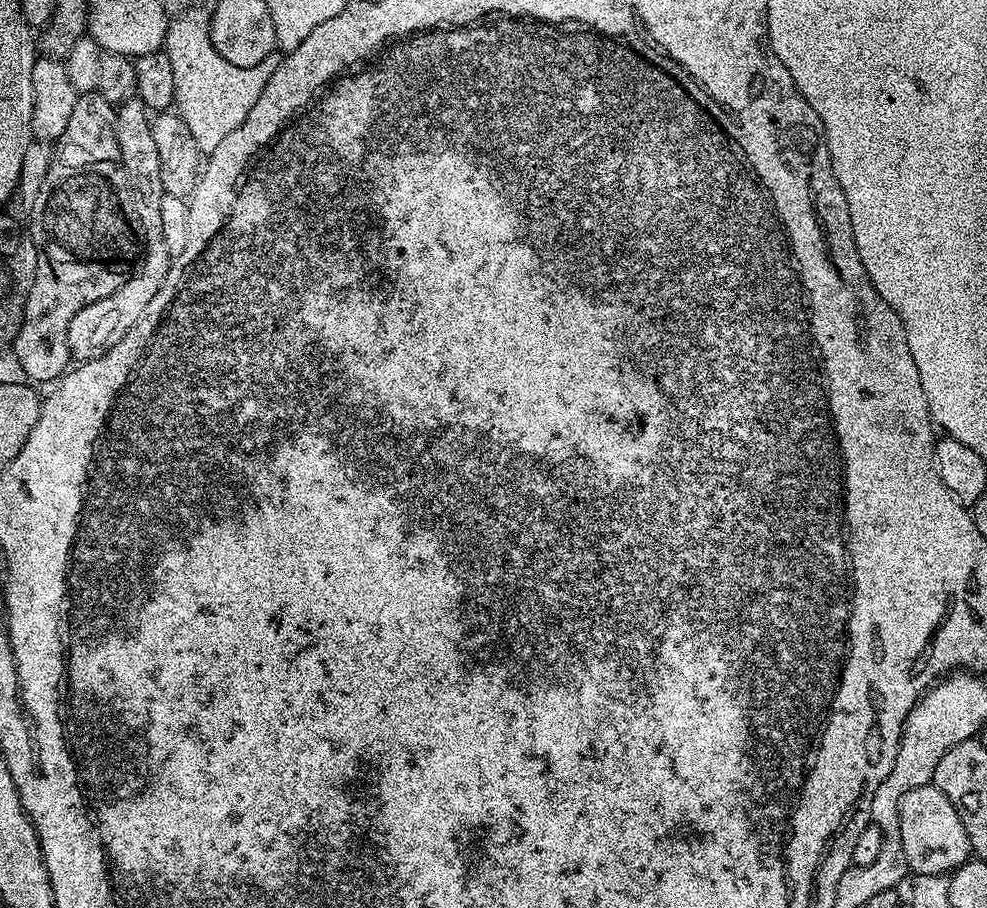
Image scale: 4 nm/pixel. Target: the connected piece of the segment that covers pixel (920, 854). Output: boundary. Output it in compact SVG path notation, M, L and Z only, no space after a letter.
M935 784L918 786L910 790L900 800L900 829L902 830L902 850L906 850L906 862L915 875L938 874L943 876L960 867L969 859L968 835L958 810L938 790Z

